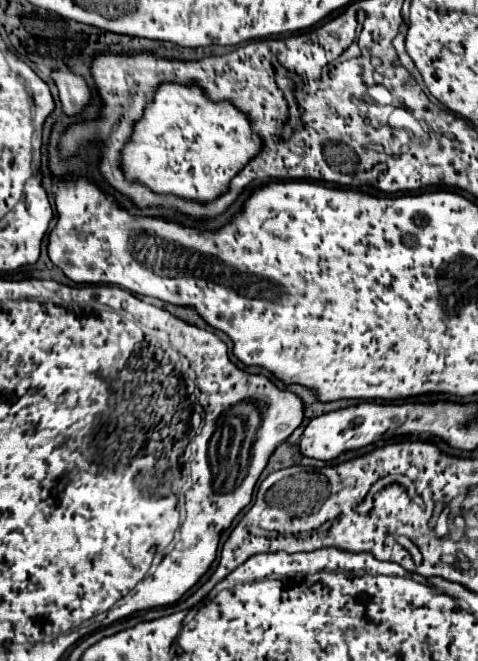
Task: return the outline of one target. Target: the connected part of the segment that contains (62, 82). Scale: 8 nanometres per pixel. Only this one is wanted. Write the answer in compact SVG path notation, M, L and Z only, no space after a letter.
M53 70L51 78L59 88L63 114L75 116L75 114L83 112L91 100L91 90L89 90L87 82L81 76L73 74L71 70Z

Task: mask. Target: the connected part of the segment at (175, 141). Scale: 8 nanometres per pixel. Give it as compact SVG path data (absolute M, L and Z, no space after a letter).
M163 84L155 100L147 106L147 116L135 124L135 132L123 150L123 172L129 180L139 180L155 192L209 202L227 192L229 180L261 150L261 140L251 134L249 118L229 102L209 102L197 86Z

